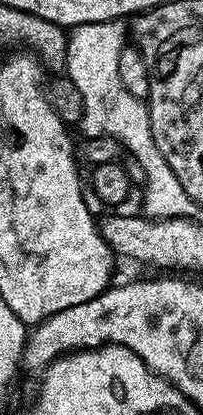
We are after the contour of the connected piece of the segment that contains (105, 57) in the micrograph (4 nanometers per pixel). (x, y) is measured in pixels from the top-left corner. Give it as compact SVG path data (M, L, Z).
M123 18L78 25L68 31L68 52L66 53L66 78L78 85L78 93L82 93L84 115L78 127L87 138L110 137L121 143L129 156L138 159L145 169L146 191L182 192L182 181L174 177L174 169L166 165L166 157L158 153L158 145L154 145L152 132L153 116L148 115L148 103L134 97L122 85L122 77L118 77L118 57L122 57L126 40L130 31Z

